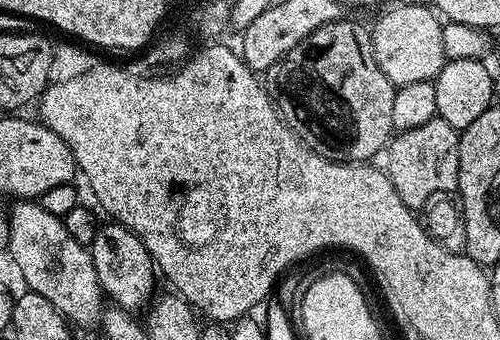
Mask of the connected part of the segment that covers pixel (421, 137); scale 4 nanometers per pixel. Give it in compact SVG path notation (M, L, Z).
M435 117L415 129L394 134L387 147L389 167L387 174L395 193L403 197L403 205L413 212L422 210L435 193L453 193L459 181L459 141L458 128L447 125L440 117Z

